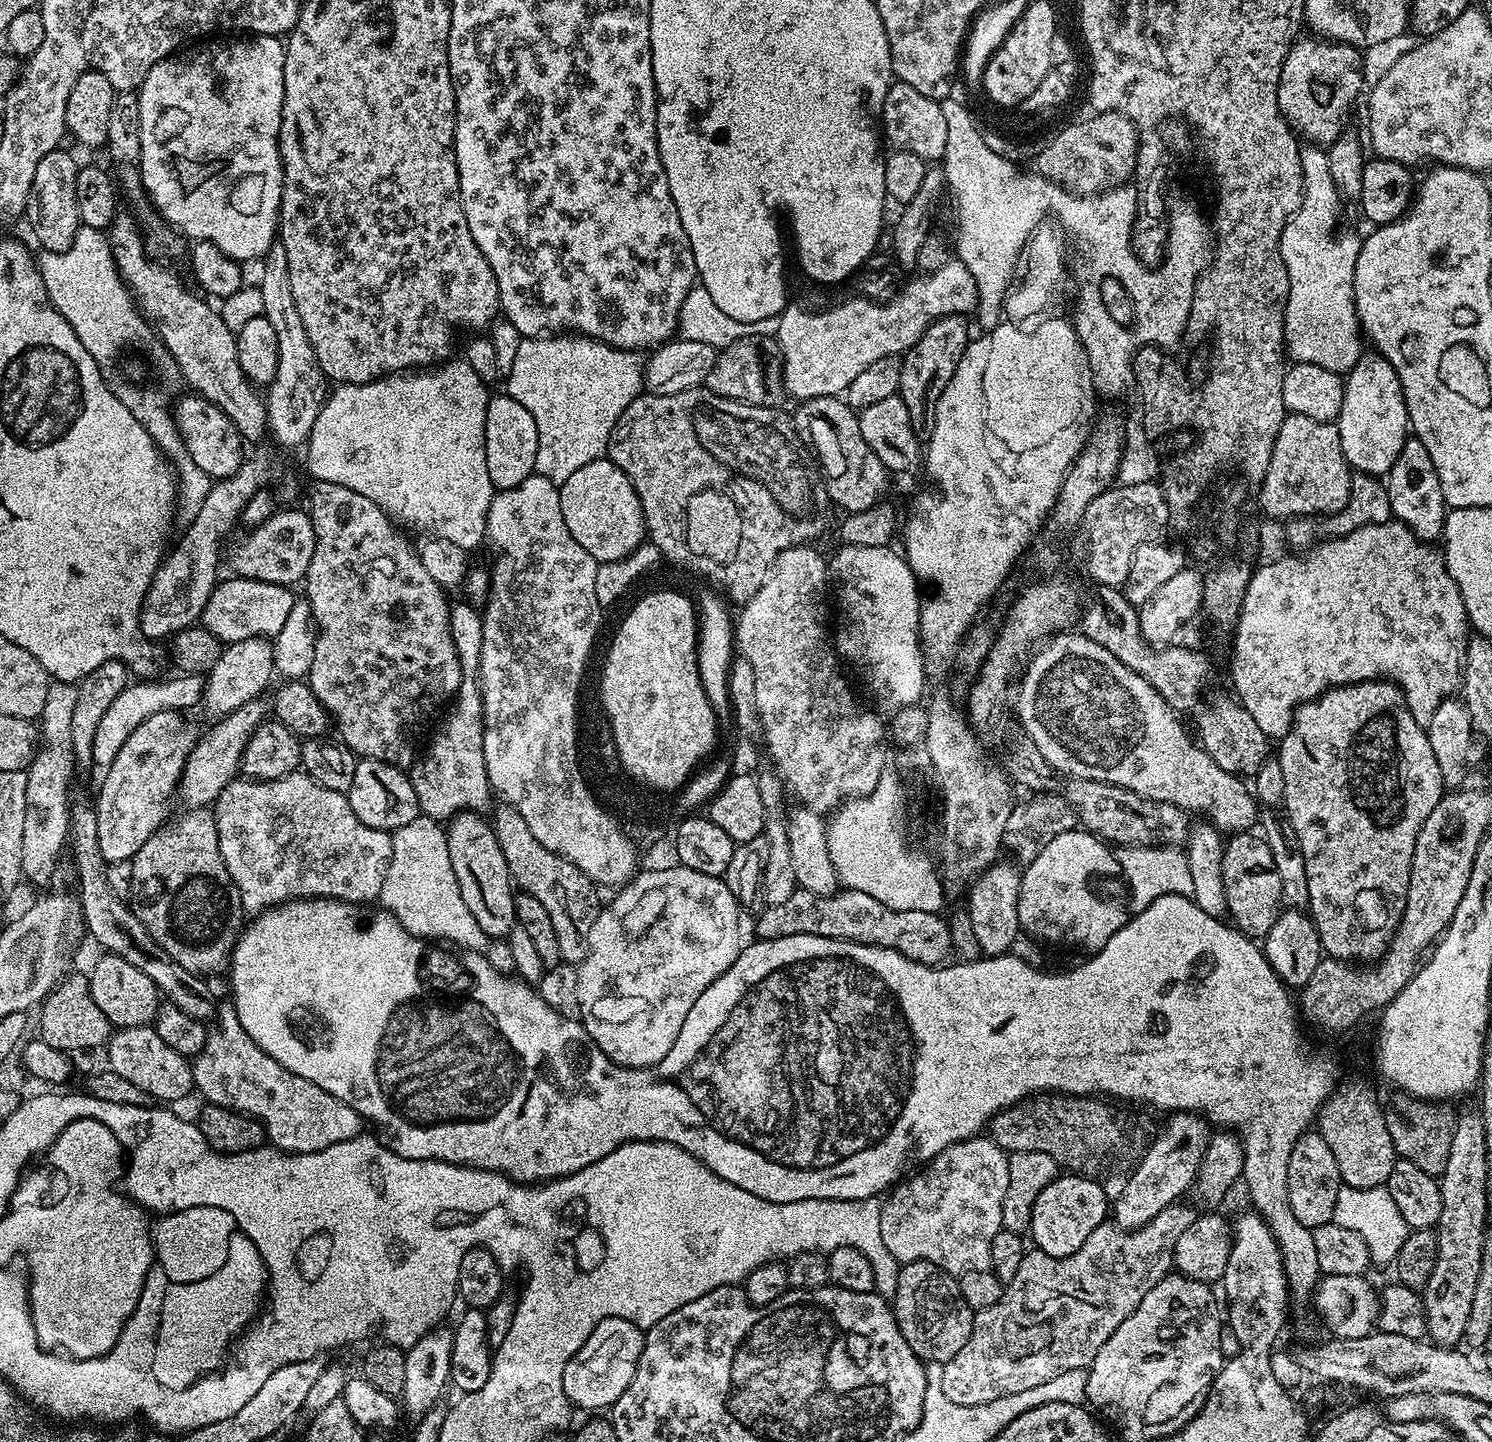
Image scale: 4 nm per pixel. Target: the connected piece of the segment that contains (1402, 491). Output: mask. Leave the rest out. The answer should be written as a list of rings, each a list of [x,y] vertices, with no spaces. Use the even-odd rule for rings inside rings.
[[[1405,440],[1398,458],[1394,458],[1392,468],[1386,473],[1386,487],[1393,517],[1399,523],[1407,526],[1419,540],[1436,542],[1441,539],[1446,515],[1442,486],[1438,482],[1438,470],[1434,470],[1434,462],[1430,462],[1430,454],[1420,440]]]

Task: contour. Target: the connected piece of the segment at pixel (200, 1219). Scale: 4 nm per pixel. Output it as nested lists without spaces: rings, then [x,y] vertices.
[[[188,1204],[188,1205],[169,1205],[168,1208],[160,1208],[160,1216],[152,1218],[152,1222],[144,1226],[144,1236],[147,1243],[154,1247],[155,1257],[162,1260],[162,1264],[152,1261],[149,1270],[164,1270],[170,1272],[176,1278],[186,1280],[192,1272],[200,1272],[202,1276],[216,1276],[218,1274],[218,1264],[226,1264],[228,1262],[228,1252],[232,1252],[232,1240],[236,1240],[236,1236],[240,1232],[232,1230],[234,1224],[238,1222],[236,1213],[224,1208],[224,1204]]]

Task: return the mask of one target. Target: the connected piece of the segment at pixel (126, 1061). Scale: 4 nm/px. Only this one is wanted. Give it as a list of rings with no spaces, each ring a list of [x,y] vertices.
[[[155,1027],[121,1028],[113,1031],[107,1045],[107,1067],[114,1074],[122,1075],[127,1081],[144,1090],[153,1101],[172,1102],[180,1100],[193,1091],[192,1066],[189,1057],[172,1050],[157,1034]]]

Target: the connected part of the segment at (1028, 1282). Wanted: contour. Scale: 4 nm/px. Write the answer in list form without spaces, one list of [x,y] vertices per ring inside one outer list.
[[[1180,1202],[1171,1204],[1169,1208],[1162,1210],[1154,1218],[1150,1218],[1150,1222],[1146,1222],[1142,1228],[1125,1230],[1117,1228],[1112,1222],[1100,1224],[1098,1230],[1094,1230],[1094,1234],[1090,1234],[1090,1238],[1086,1238],[1086,1242],[1081,1248],[1069,1256],[1051,1256],[1039,1250],[1025,1251],[1022,1266],[1018,1266],[1018,1274],[1014,1274],[1014,1278],[1006,1285],[1002,1298],[998,1298],[998,1302],[994,1302],[994,1306],[990,1306],[990,1310],[982,1310],[973,1315],[972,1333],[970,1338],[966,1338],[966,1346],[962,1346],[962,1350],[958,1350],[958,1354],[954,1354],[954,1358],[943,1361],[941,1368],[944,1369],[938,1373],[942,1394],[946,1394],[946,1398],[950,1398],[950,1402],[958,1402],[958,1406],[978,1406],[994,1402],[1006,1394],[1030,1390],[1030,1386],[1042,1386],[1042,1382],[1050,1382],[1050,1378],[1058,1378],[1058,1374],[1066,1374],[1066,1370],[1087,1369],[1092,1359],[1098,1354],[1098,1350],[1102,1350],[1102,1346],[1106,1346],[1106,1338],[1110,1338],[1110,1334],[1114,1334],[1114,1330],[1118,1330],[1118,1326],[1122,1326],[1122,1322],[1126,1322],[1126,1318],[1130,1318],[1130,1314],[1134,1314],[1134,1310],[1138,1310],[1138,1302],[1142,1302],[1142,1298],[1146,1298],[1146,1294],[1150,1294],[1153,1286],[1173,1271],[1174,1246],[1178,1246],[1178,1238],[1182,1238],[1186,1226],[1190,1226],[1190,1222],[1194,1222],[1197,1218],[1195,1211],[1191,1212],[1182,1205],[1183,1203]]]

